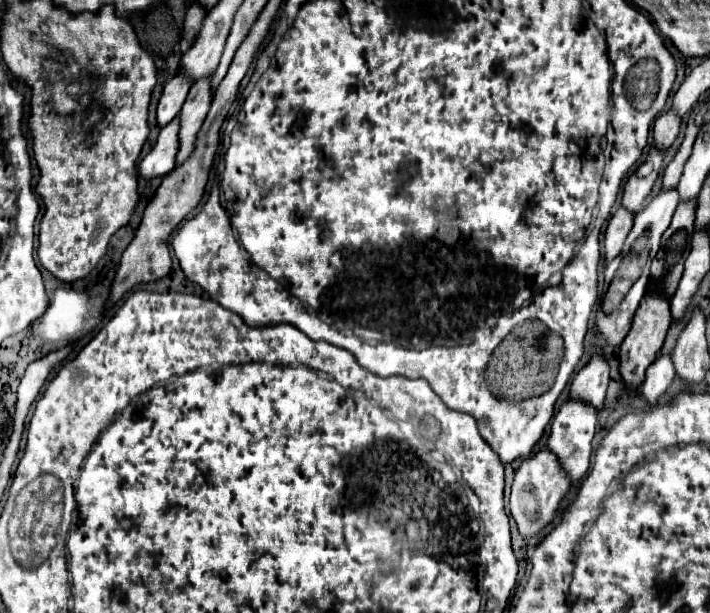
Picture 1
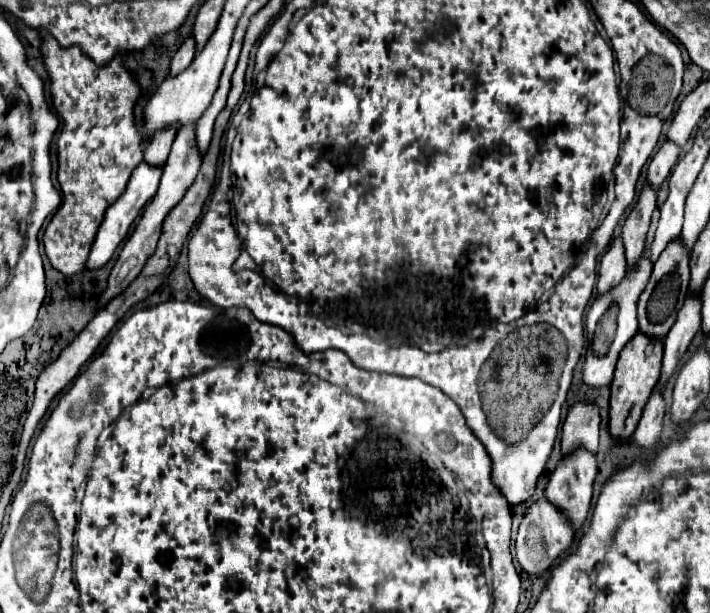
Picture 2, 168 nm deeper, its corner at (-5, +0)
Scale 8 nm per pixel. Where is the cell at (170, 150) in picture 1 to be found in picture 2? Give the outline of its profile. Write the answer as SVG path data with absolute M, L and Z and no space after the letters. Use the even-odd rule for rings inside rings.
M140 162L140 164L134 168L126 190L122 192L122 196L120 196L114 204L110 204L110 208L108 208L106 214L104 214L104 220L102 220L98 232L96 232L94 244L92 244L90 254L88 254L88 260L86 260L86 270L98 270L98 268L102 268L102 266L112 258L112 254L116 252L116 248L120 246L120 242L126 238L126 234L128 234L132 222L136 220L136 216L140 214L140 210L144 208L144 204L156 194L160 176L162 176L162 168L152 168L152 166L148 166L146 162Z

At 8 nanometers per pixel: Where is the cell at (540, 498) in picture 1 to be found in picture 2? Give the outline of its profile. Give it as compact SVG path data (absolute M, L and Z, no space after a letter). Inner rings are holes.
M540 500L532 504L520 524L518 538L516 538L516 558L522 570L530 576L542 576L558 556L562 556L572 546L572 528L568 528L568 522L560 512L548 504L548 500Z

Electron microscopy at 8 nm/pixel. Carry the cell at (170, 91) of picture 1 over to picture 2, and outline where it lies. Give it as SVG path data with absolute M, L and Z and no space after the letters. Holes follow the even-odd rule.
M160 132L160 136L156 136L156 140L152 140L152 144L148 144L148 148L144 150L144 160L148 160L150 166L160 166L160 164L164 166L170 154L174 136L176 132Z

